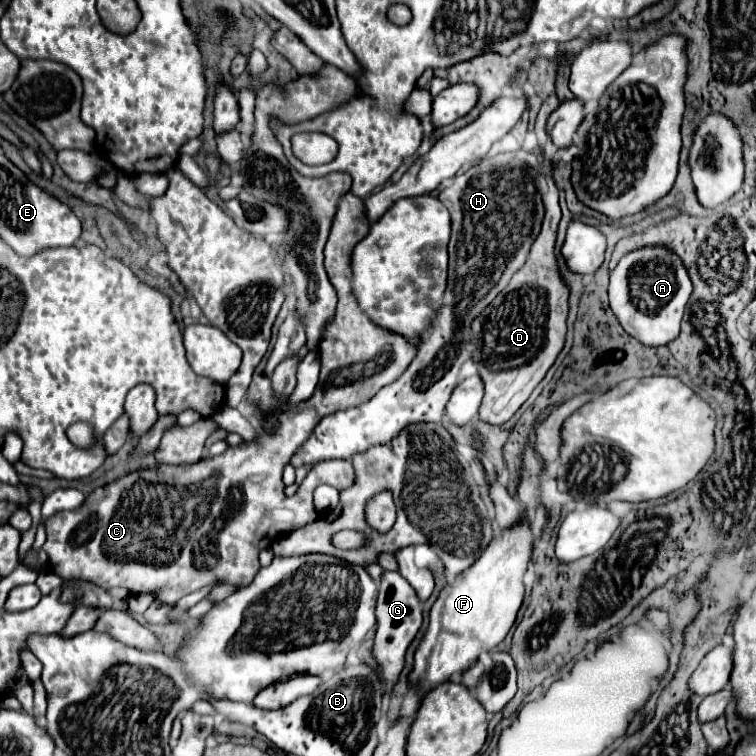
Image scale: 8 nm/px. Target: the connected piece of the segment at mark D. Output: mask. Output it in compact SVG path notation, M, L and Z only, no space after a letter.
M549 183L543 193L543 203L543 227L531 247L527 263L513 275L503 293L499 293L495 301L475 317L475 321L471 321L471 355L485 385L479 417L495 425L511 419L513 413L529 399L565 343L569 291L559 277L553 253L557 225L561 219L555 183Z

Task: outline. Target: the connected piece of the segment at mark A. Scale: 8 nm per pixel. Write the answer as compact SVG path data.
M645 247L625 255L609 283L609 303L621 327L647 347L669 345L679 335L685 303L693 291L689 275L677 255L663 247Z

